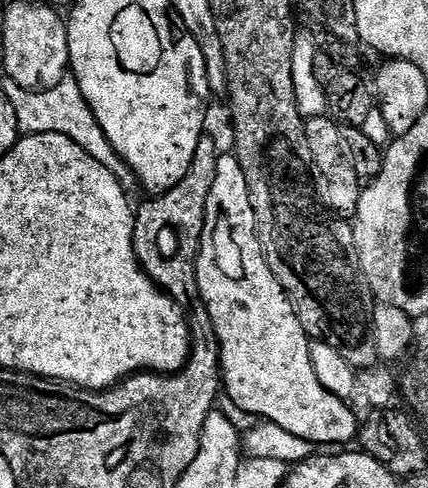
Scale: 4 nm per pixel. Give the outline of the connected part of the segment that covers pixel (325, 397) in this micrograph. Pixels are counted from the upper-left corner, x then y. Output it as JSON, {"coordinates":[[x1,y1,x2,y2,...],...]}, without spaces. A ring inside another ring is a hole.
{"coordinates":[[232,153,219,154,216,161,216,179,212,184,212,193,208,193,208,209,196,266,198,292,216,329,216,337,222,350,224,389,230,394,232,401,248,413,257,415,259,420,275,423,288,433,315,445,353,444,358,437,359,416,354,416,347,400,328,393,328,389,320,385,320,377,316,377,316,369,312,369,312,340,300,325,286,290,276,281,264,257,258,240,256,217,252,213,252,201,248,197,248,181,244,181,240,161]]}

